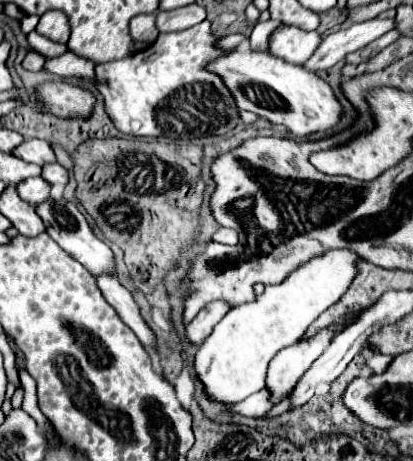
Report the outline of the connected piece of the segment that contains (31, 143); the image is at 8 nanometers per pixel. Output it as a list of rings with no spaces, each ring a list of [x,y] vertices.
[[[29,138],[29,140],[21,142],[21,146],[17,146],[17,150],[13,150],[13,156],[21,158],[25,162],[31,162],[31,164],[39,164],[39,166],[55,162],[55,154],[53,154],[49,142],[37,140],[37,138]]]

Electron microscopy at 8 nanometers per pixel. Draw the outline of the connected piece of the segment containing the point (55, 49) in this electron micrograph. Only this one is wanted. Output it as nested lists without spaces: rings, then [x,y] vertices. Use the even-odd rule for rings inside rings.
[[[29,32],[29,34],[27,34],[27,42],[29,42],[29,46],[31,46],[35,52],[39,52],[39,54],[45,56],[45,58],[59,56],[59,54],[67,52],[67,46],[57,44],[57,42],[53,42],[53,40],[49,40],[49,38],[43,38],[43,36],[37,34],[37,32]]]

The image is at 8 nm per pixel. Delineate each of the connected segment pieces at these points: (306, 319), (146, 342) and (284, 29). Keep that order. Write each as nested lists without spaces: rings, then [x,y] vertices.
[[[329,250],[323,256],[317,256],[297,268],[289,278],[277,286],[267,286],[261,296],[257,296],[255,302],[251,304],[241,304],[233,310],[229,310],[223,320],[213,328],[211,336],[199,346],[195,360],[193,360],[193,370],[199,382],[205,388],[205,394],[211,402],[221,402],[221,404],[235,404],[245,400],[247,396],[259,392],[265,388],[265,374],[267,374],[267,364],[269,360],[283,350],[285,346],[291,346],[301,340],[305,330],[321,312],[325,312],[329,306],[333,306],[349,288],[351,280],[357,276],[357,256],[351,250]]]
[[[99,274],[95,280],[97,280],[97,286],[99,286],[103,298],[117,310],[121,320],[135,332],[135,336],[141,340],[141,344],[145,348],[155,352],[155,336],[153,336],[151,328],[145,324],[145,320],[141,318],[139,306],[135,304],[129,290],[125,290],[119,284],[117,276],[113,276],[113,274]]]
[[[281,24],[273,38],[269,38],[269,52],[293,64],[305,64],[315,48],[321,44],[317,32],[305,32],[297,26]]]

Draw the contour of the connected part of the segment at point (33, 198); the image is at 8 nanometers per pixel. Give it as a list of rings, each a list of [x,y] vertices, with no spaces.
[[[41,176],[27,178],[27,180],[19,182],[19,186],[17,186],[17,192],[19,192],[21,200],[25,200],[33,206],[39,204],[39,202],[45,202],[49,198],[49,190],[51,190],[49,182],[45,182]]]

